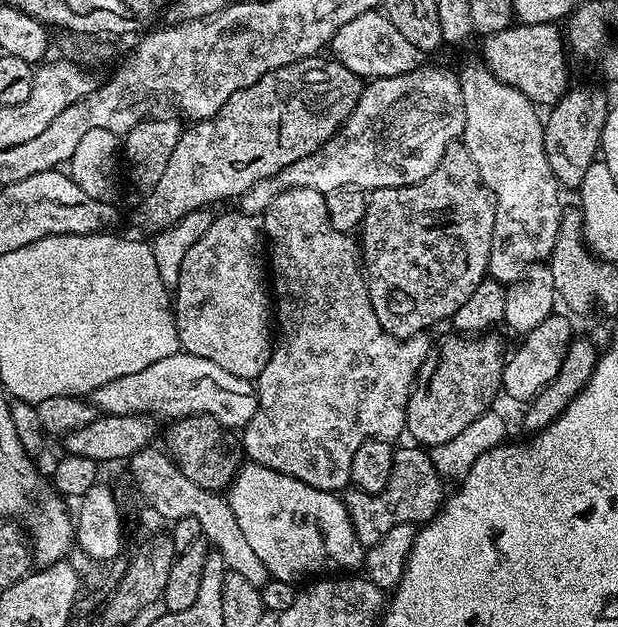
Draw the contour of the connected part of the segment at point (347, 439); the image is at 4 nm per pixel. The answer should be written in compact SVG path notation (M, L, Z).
M290 189L273 203L269 203L267 212L262 214L261 229L265 234L265 245L271 248L271 261L269 257L269 285L273 290L273 321L277 326L277 336L273 341L271 358L257 378L259 385L259 401L254 406L249 420L241 430L241 449L247 453L252 462L256 465L264 465L277 473L297 479L309 487L317 487L326 493L343 491L351 485L351 468L353 467L353 455L357 447L366 441L390 441L394 442L395 437L403 437L407 428L407 404L411 398L411 390L417 384L415 376L423 365L431 345L426 336L409 337L396 339L390 333L384 333L375 312L372 311L369 297L367 295L367 280L363 278L363 267L361 264L361 249L354 236L347 233L339 233L332 228L327 218L327 203L324 194L317 193L312 189Z

